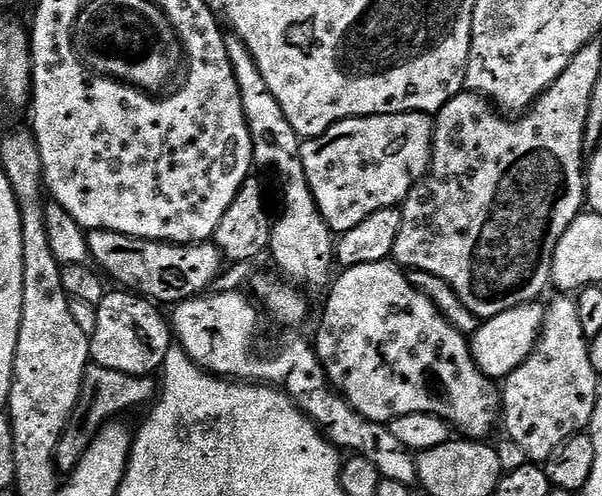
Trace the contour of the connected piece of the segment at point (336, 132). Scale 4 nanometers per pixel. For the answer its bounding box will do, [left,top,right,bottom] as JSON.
[301,111,433,233]

